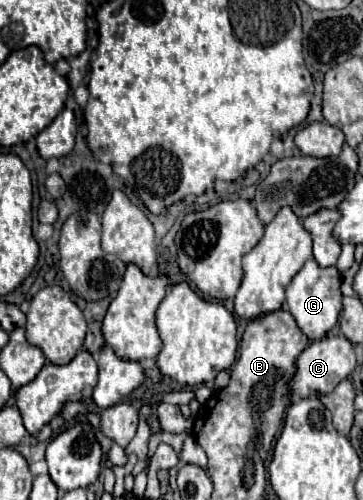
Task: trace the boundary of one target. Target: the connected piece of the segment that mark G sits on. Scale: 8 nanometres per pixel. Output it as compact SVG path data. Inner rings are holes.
M309 259L301 271L287 285L287 307L297 319L299 329L309 337L309 341L317 341L327 335L327 331L339 321L341 313L341 273L337 267L319 267L315 259Z

